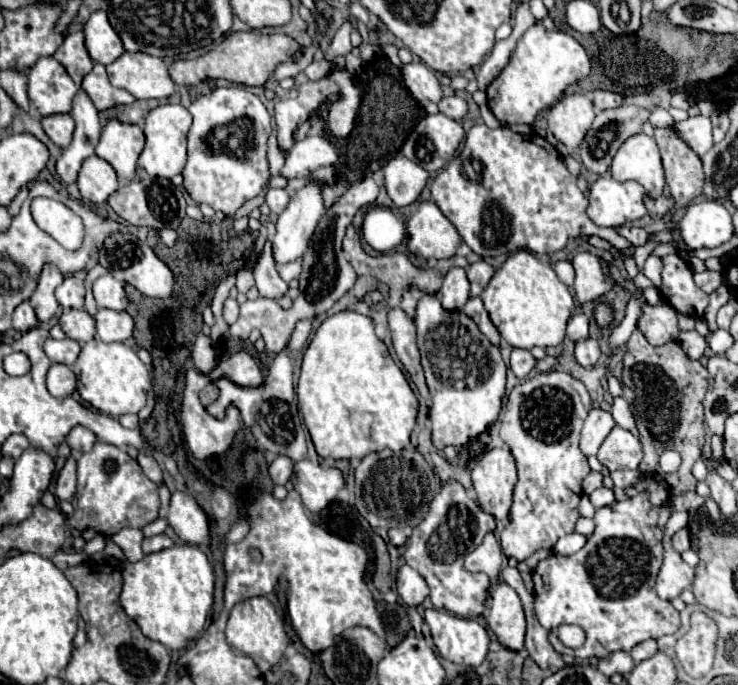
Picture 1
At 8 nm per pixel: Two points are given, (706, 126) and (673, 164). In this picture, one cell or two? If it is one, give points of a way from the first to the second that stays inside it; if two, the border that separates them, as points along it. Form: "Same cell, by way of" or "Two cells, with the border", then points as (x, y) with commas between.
Two cells, with the border (673, 127), (678, 137), (701, 158)

